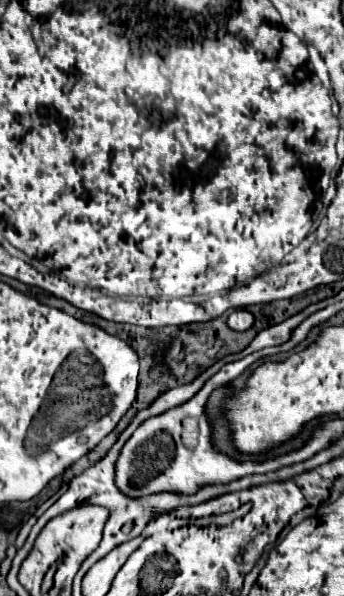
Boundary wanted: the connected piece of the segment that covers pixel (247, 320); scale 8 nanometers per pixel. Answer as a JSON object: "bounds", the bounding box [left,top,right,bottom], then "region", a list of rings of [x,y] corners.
{"bounds":[228,309,254,331],"region":[[[244,309],[232,311],[230,317],[228,317],[228,325],[234,331],[246,331],[246,329],[250,329],[254,325],[254,315],[250,311],[244,311]]]}

